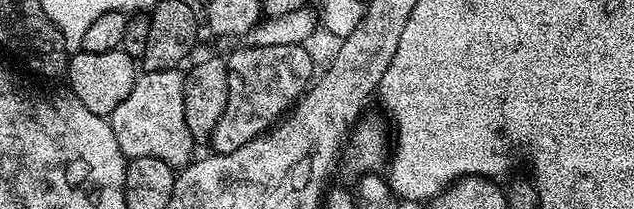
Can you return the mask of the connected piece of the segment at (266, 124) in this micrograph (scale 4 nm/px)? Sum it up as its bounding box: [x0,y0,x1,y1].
[208,44,316,152]

